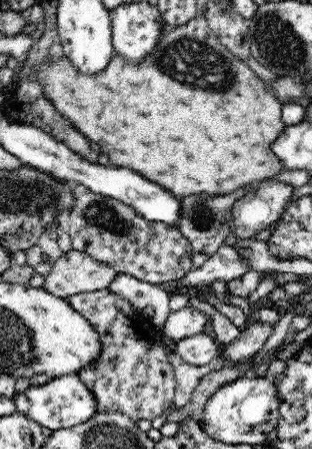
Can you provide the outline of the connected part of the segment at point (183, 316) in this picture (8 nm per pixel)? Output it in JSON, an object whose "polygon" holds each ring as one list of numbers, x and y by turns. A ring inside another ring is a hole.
{"polygon":[[190,305,171,312,162,325,161,332,178,342,186,337,193,337,198,333,210,330,209,325,208,317]]}

